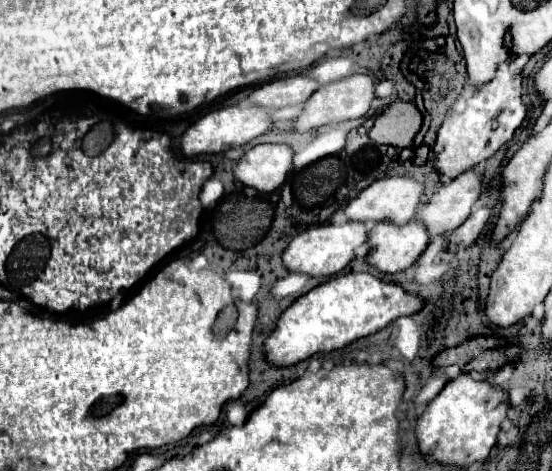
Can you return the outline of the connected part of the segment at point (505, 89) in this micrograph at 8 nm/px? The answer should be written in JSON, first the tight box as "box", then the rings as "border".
{"box":[433,33,527,181],"border":[[[505,33],[503,47],[507,51],[507,59],[497,65],[495,77],[489,83],[477,87],[473,97],[465,99],[465,109],[455,111],[451,109],[437,133],[437,141],[433,145],[437,163],[435,169],[443,175],[445,181],[455,179],[465,169],[489,159],[503,143],[507,143],[515,129],[523,123],[527,115],[527,105],[523,103],[523,75],[521,71],[511,73],[511,63],[515,61],[515,53],[511,51],[511,33]]]}

